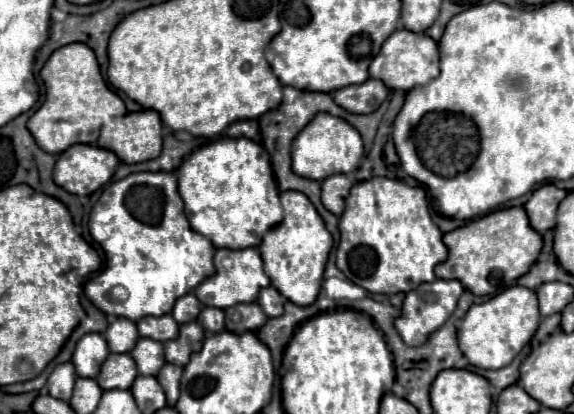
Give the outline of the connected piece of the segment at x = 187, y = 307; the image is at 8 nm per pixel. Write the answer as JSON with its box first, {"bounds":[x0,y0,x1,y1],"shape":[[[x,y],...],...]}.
{"bounds":[172,293,200,323],"shape":[[[186,293],[184,297],[180,297],[172,309],[172,315],[176,319],[176,323],[190,323],[190,321],[196,321],[200,313],[200,303],[196,299],[194,293]]]}

